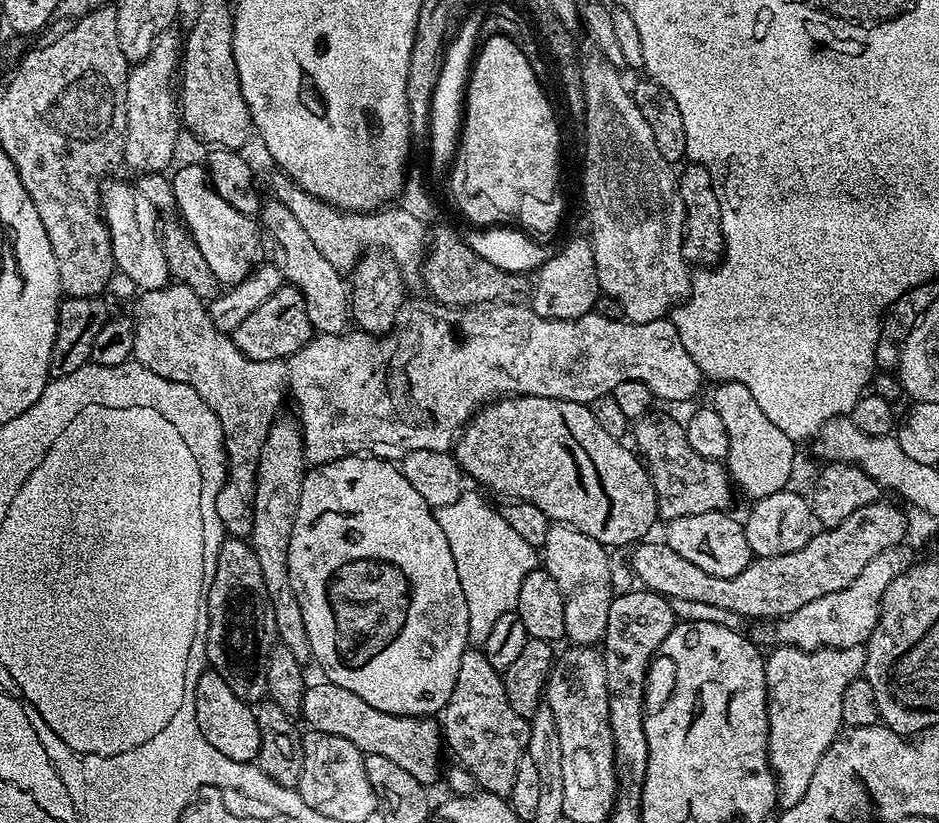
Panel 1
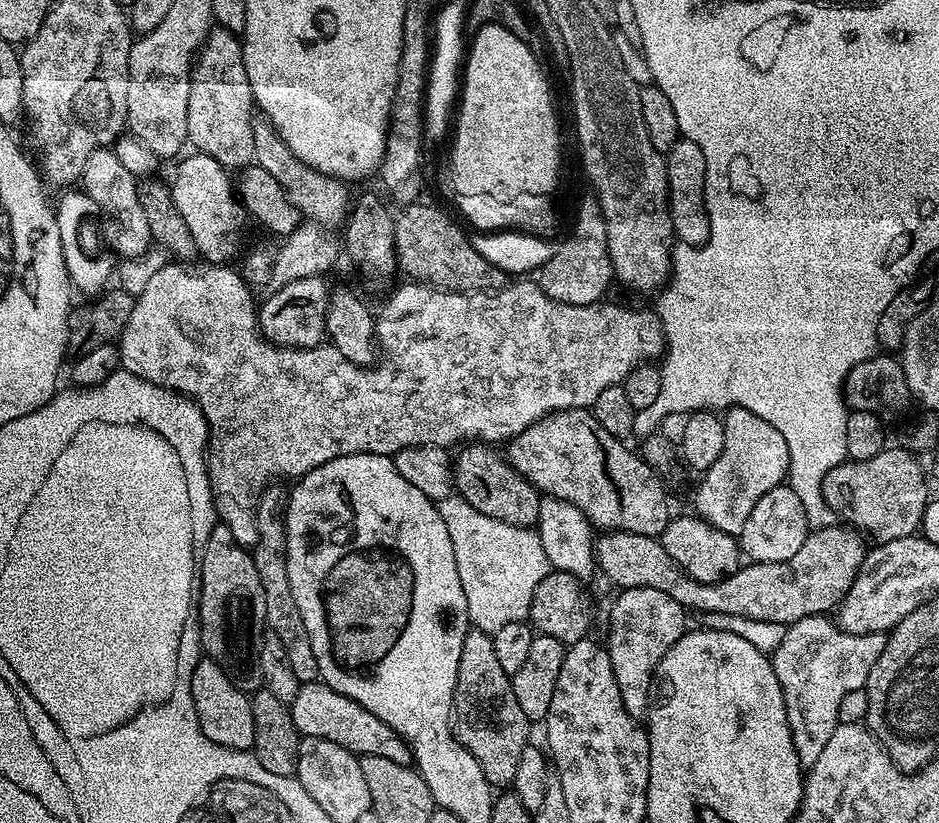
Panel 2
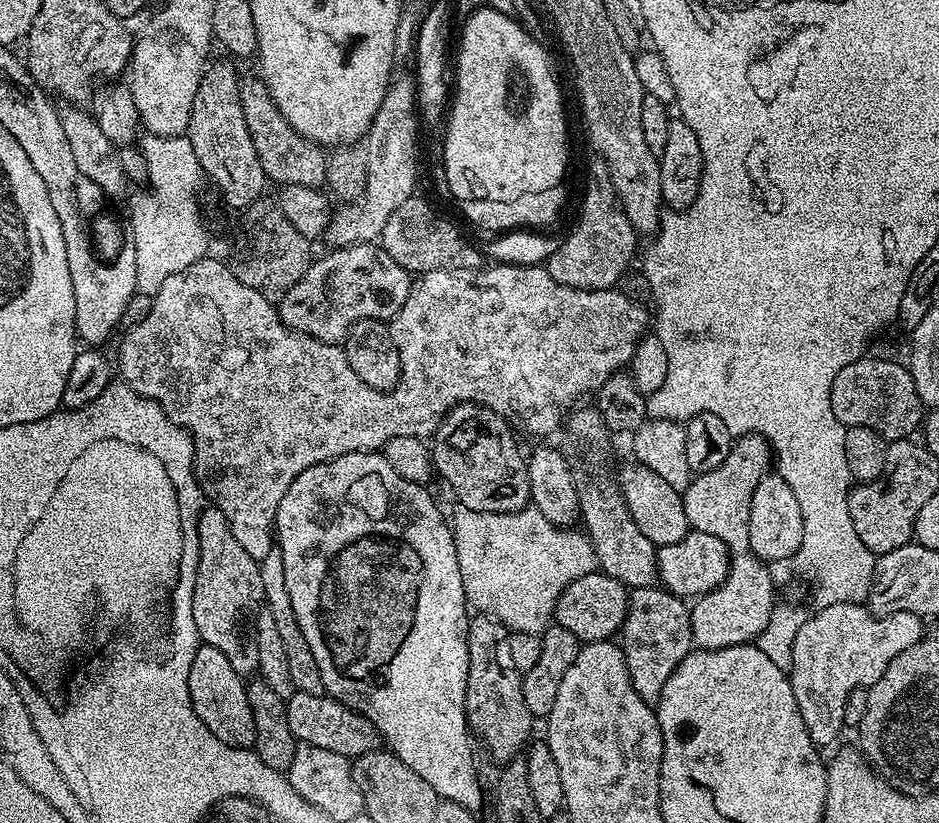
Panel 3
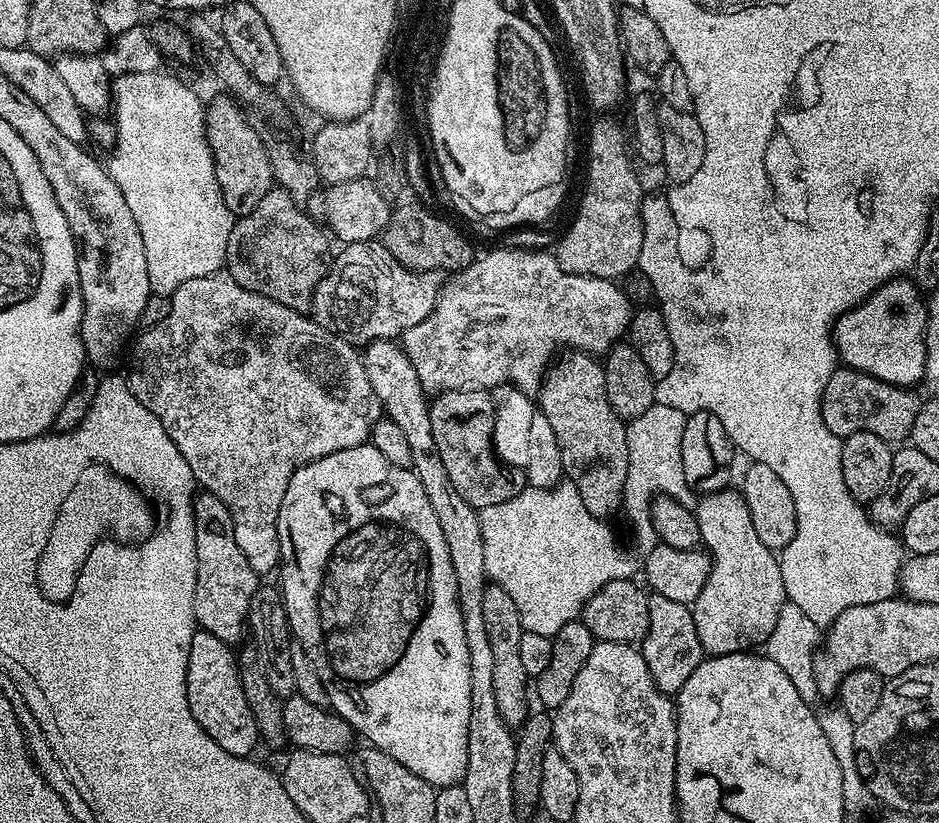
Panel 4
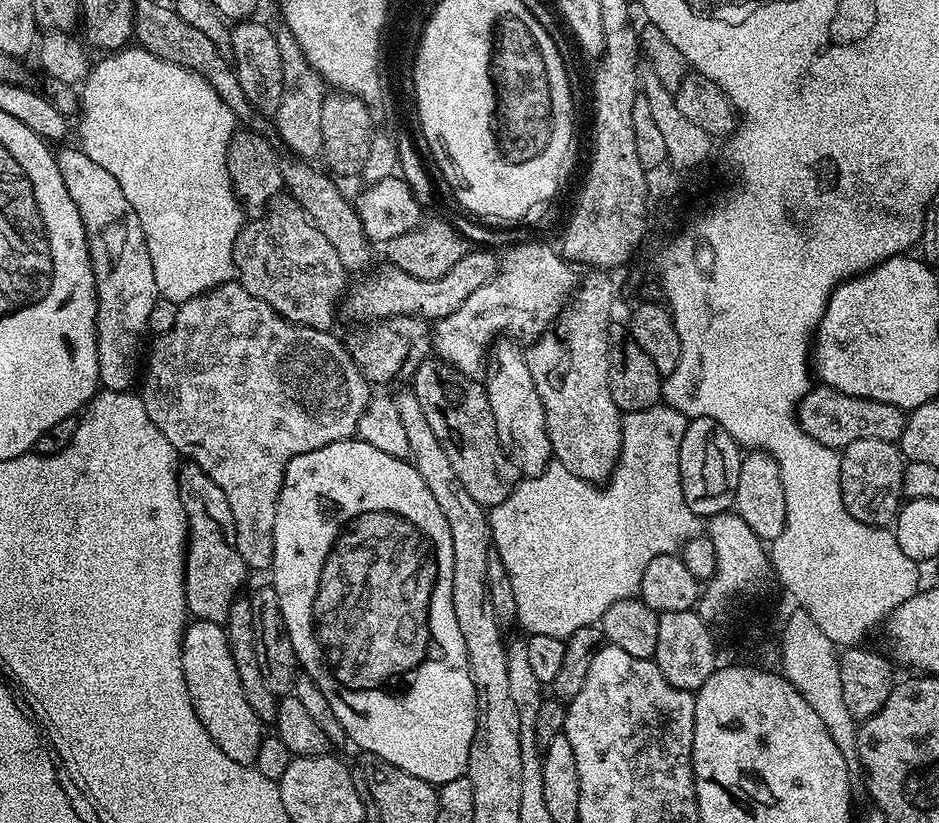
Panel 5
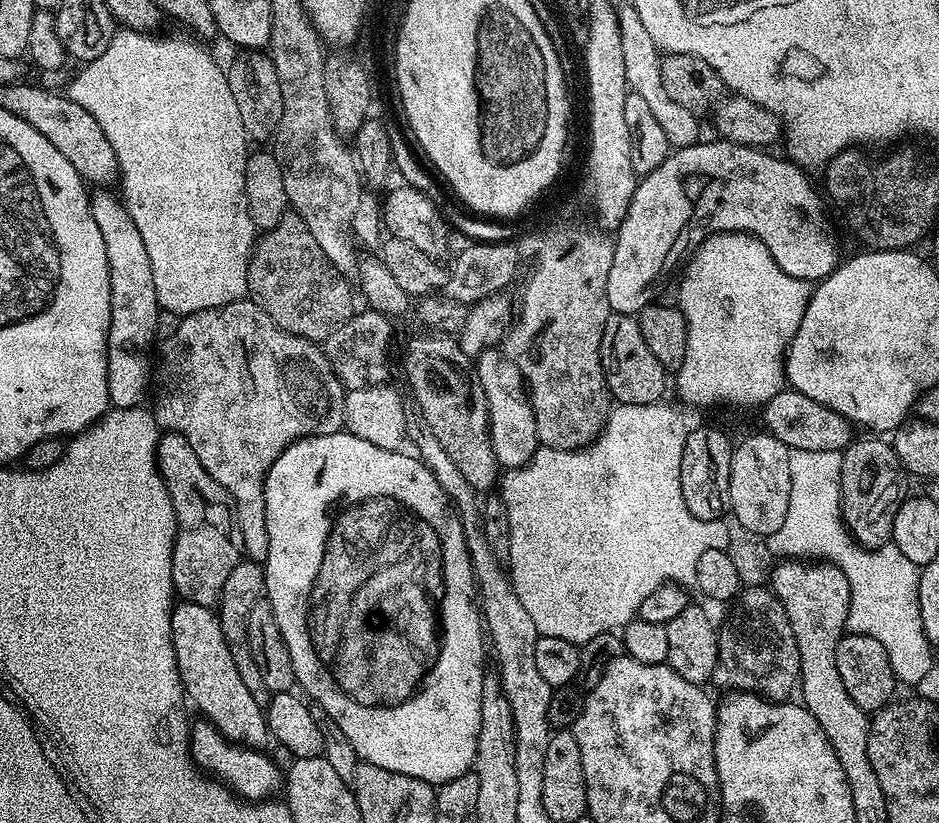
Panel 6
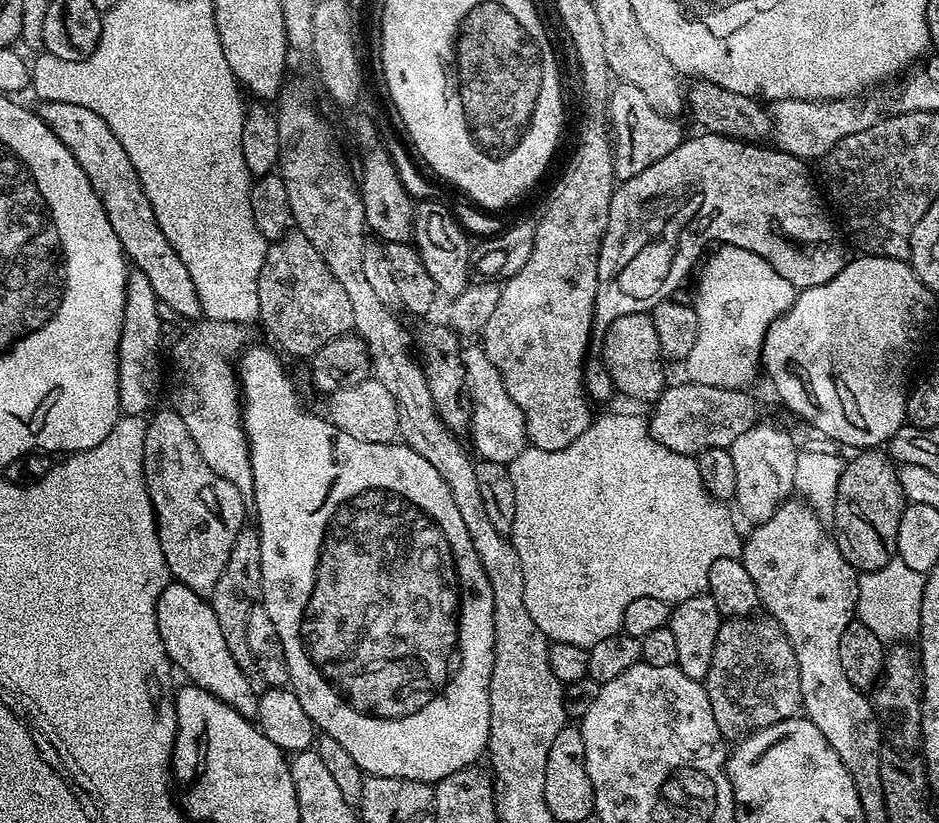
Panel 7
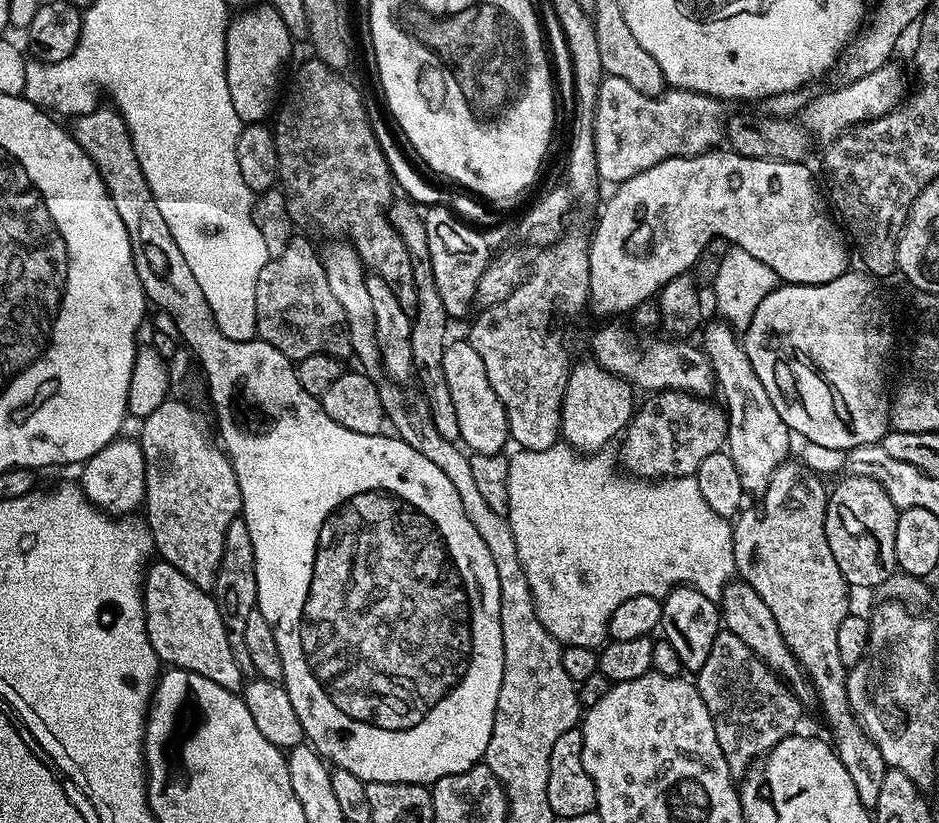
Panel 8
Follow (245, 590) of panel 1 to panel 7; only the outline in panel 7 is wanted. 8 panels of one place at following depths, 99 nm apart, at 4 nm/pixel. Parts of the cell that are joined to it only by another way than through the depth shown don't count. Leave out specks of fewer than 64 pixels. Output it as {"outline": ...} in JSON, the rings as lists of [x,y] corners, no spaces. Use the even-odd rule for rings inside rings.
{"outline":[[[170,406],[162,408],[153,411],[148,420],[144,447],[144,485],[148,487],[150,502],[156,511],[156,529],[169,577],[177,584],[190,586],[194,594],[211,598],[218,585],[218,578],[222,578],[222,570],[226,570],[234,538],[238,538],[238,530],[245,527],[246,502],[242,494],[238,494],[238,486],[230,486],[226,478],[214,474],[214,470],[206,466],[202,454],[198,454],[198,446],[194,446],[194,438],[190,438],[190,430],[186,430],[186,422],[182,422],[182,418],[178,418]]]}

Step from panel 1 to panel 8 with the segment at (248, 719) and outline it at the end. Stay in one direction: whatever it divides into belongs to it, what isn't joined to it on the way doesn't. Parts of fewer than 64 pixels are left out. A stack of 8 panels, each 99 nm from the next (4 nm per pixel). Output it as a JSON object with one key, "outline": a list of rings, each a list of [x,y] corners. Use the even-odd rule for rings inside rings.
{"outline":[[[157,559],[149,563],[144,573],[144,617],[150,646],[154,646],[154,654],[165,665],[202,674],[202,678],[210,678],[210,682],[218,682],[223,688],[241,687],[240,670],[234,662],[213,593],[194,586],[170,562]]]}

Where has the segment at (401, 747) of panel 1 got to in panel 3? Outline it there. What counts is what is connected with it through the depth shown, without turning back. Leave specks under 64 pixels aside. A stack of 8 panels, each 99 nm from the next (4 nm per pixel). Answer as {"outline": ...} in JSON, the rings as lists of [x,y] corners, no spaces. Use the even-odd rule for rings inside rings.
{"outline":[[[296,691],[286,703],[286,719],[290,721],[290,730],[299,743],[318,746],[322,750],[330,750],[333,754],[349,758],[377,751],[381,747],[380,735],[373,724],[332,696],[315,696]]]}

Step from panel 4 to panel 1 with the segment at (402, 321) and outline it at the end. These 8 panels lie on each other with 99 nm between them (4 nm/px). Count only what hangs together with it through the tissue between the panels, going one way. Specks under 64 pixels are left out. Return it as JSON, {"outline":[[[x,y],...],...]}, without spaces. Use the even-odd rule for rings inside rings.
{"outline":[[[281,286],[254,314],[249,314],[230,334],[234,346],[246,354],[246,358],[266,362],[267,360],[285,361],[298,350],[302,350],[314,335],[310,318],[306,314],[306,302],[302,294],[291,286]]]}

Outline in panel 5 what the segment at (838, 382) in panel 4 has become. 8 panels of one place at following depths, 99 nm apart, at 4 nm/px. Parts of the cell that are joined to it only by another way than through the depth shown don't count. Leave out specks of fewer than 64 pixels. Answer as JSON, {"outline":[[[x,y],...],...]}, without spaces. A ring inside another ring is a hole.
{"outline":[[[812,386],[800,400],[798,419],[804,427],[804,433],[810,438],[822,442],[822,446],[827,448],[842,450],[850,446],[850,442],[858,442],[862,438],[899,441],[906,412],[905,409],[890,406],[886,402],[842,394],[833,388]]]}

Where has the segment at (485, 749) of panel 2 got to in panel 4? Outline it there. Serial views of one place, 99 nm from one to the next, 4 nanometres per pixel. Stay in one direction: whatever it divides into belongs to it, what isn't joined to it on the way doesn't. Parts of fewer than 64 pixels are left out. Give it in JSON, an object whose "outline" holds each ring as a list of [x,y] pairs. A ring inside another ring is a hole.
{"outline":[[[489,583],[482,594],[482,619],[486,621],[486,638],[490,638],[490,650],[494,650],[494,698],[498,702],[498,714],[510,726],[520,726],[530,713],[530,678],[522,670],[522,661],[518,655],[518,642],[524,633],[524,627],[514,606],[514,598],[502,590],[502,586]]]}

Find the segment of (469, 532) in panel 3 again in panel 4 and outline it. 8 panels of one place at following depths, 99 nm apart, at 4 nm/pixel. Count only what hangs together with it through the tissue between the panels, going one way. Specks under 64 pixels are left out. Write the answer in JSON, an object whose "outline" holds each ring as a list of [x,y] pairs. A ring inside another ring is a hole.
{"outline":[[[561,482],[553,489],[525,486],[518,495],[510,498],[510,502],[498,502],[498,506],[486,506],[479,509],[479,513],[480,529],[482,530],[482,550],[486,554],[484,575],[491,583],[502,586],[502,590],[506,590],[506,594],[510,594],[510,598],[514,598],[514,606],[518,606],[520,621],[526,632],[542,634],[543,636],[556,636],[558,630],[562,630],[562,626],[566,626],[566,622],[577,619],[583,613],[584,603],[598,590],[602,590],[602,586],[606,586],[615,580],[627,580],[633,575],[632,560],[620,549],[620,544],[616,541],[611,526],[608,525],[611,523],[607,519],[590,514],[590,510],[586,510],[586,502],[582,502],[582,494],[578,494],[578,490],[570,482]]]}

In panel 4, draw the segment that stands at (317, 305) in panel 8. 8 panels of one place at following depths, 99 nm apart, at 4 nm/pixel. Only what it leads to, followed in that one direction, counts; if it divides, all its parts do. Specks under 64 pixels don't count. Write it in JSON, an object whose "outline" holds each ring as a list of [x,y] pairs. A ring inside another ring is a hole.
{"outline":[[[274,186],[264,195],[262,202],[250,210],[250,214],[239,217],[233,223],[230,242],[226,246],[226,271],[234,278],[234,282],[238,282],[238,286],[262,294],[274,302],[282,302],[282,306],[292,308],[295,312],[311,309],[314,290],[318,282],[324,280],[330,267],[329,233],[319,223],[316,225],[303,210],[286,189]]]}

